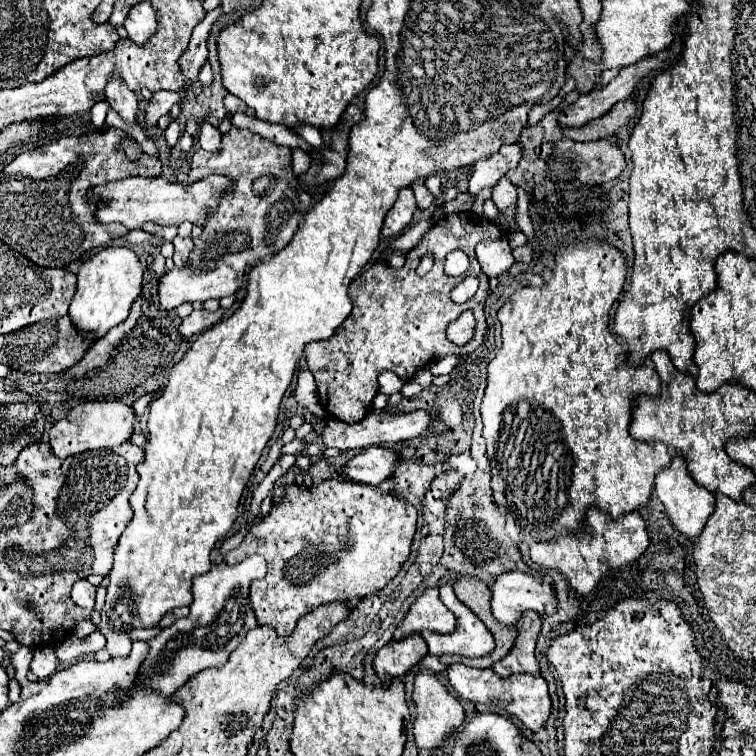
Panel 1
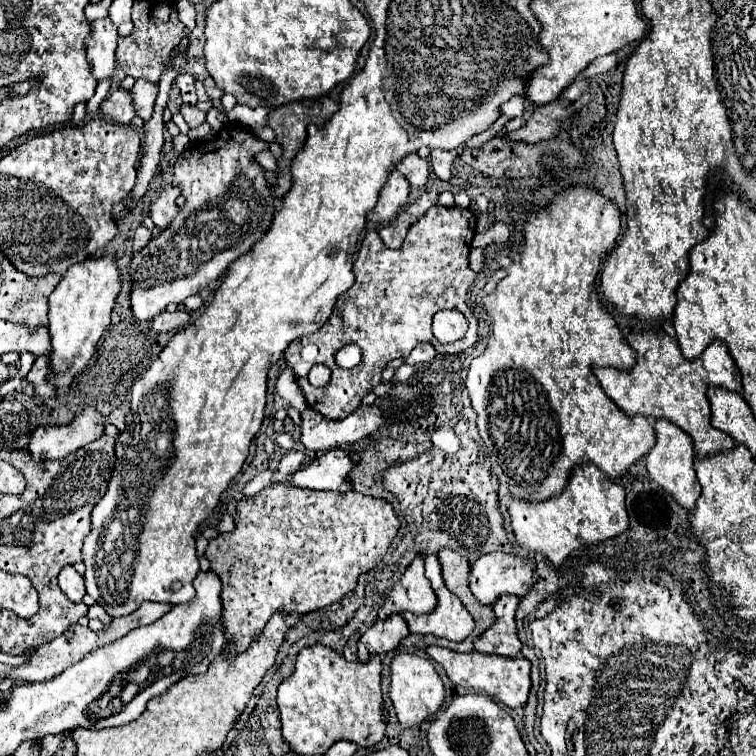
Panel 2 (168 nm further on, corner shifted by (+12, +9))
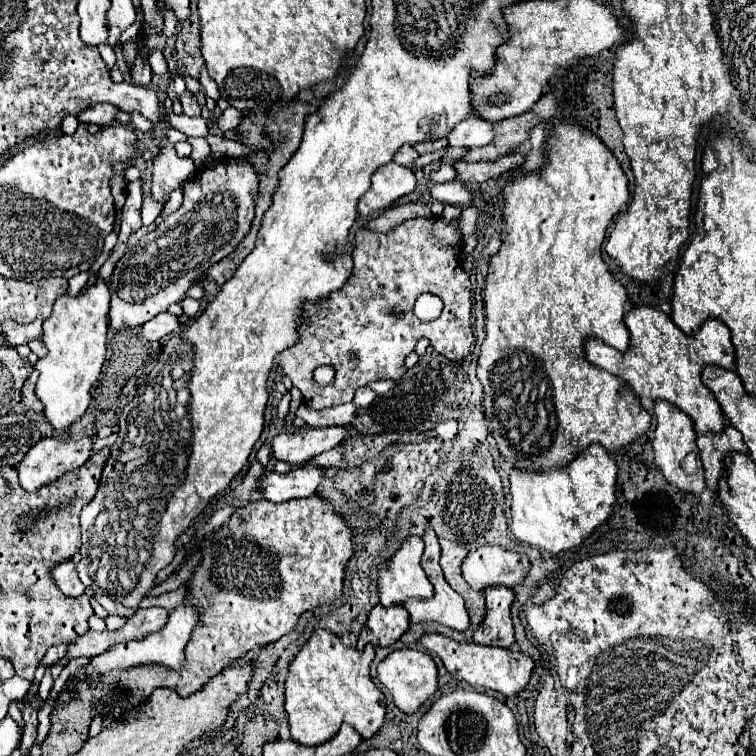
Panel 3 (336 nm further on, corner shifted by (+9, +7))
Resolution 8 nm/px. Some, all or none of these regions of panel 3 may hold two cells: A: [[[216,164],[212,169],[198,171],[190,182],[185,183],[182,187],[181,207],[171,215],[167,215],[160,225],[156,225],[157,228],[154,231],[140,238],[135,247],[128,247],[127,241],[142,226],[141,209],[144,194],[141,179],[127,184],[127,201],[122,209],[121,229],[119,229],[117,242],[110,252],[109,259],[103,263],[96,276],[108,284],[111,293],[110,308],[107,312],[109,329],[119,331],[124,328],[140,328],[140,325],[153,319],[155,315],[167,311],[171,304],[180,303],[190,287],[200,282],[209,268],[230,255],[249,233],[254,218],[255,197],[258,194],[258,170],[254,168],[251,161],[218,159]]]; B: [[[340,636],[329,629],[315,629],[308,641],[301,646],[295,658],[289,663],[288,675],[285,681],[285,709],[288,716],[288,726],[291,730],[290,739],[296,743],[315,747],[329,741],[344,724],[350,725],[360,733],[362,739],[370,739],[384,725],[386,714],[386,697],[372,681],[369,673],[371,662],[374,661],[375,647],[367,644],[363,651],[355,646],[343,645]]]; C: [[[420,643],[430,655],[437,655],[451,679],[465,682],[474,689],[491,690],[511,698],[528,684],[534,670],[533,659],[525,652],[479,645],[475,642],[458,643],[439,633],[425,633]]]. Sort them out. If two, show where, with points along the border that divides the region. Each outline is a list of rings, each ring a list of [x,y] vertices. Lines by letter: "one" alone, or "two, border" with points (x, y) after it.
A: two, border (128, 247), (112, 268), (108, 283)
B: one
C: one

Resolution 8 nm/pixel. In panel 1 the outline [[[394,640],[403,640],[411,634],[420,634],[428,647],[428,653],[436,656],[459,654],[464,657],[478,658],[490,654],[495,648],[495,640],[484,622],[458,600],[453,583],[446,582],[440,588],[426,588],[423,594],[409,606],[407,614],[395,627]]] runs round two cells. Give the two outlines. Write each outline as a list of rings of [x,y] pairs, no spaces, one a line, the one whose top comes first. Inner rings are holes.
[[[446,582],[442,584],[439,588],[439,595],[446,608],[454,614],[457,622],[456,629],[447,633],[433,632],[431,630],[423,630],[420,632],[421,638],[424,639],[425,645],[428,647],[428,653],[436,656],[459,654],[469,658],[478,658],[490,654],[495,648],[495,640],[490,630],[486,628],[484,622],[466,604],[458,600],[453,589],[453,583]]]
[[[426,588],[423,594],[409,606],[407,614],[395,627],[394,640],[403,640],[411,634],[420,634],[423,630],[447,633],[456,629],[456,618],[440,599],[439,588]]]

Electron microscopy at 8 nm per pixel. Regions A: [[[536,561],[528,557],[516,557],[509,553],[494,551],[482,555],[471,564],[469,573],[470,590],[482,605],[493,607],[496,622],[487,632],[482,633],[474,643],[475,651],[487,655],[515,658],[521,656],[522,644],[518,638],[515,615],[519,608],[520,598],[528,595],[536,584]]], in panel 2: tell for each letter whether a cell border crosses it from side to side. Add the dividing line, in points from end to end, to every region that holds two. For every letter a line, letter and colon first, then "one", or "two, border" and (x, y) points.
A: two, border (519, 598), (513, 594), (502, 594), (493, 603), (493, 606)

